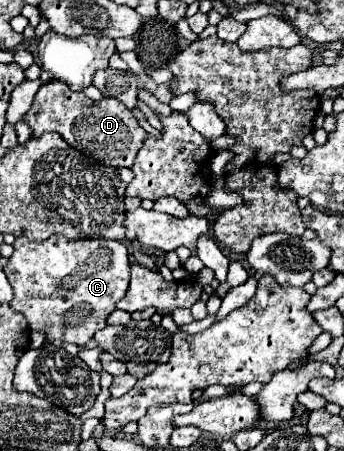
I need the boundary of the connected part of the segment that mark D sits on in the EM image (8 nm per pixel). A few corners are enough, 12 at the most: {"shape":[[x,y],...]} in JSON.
{"shape":[[62,81],[38,89],[24,121],[36,137],[108,167],[132,167],[146,139],[114,97]]}

